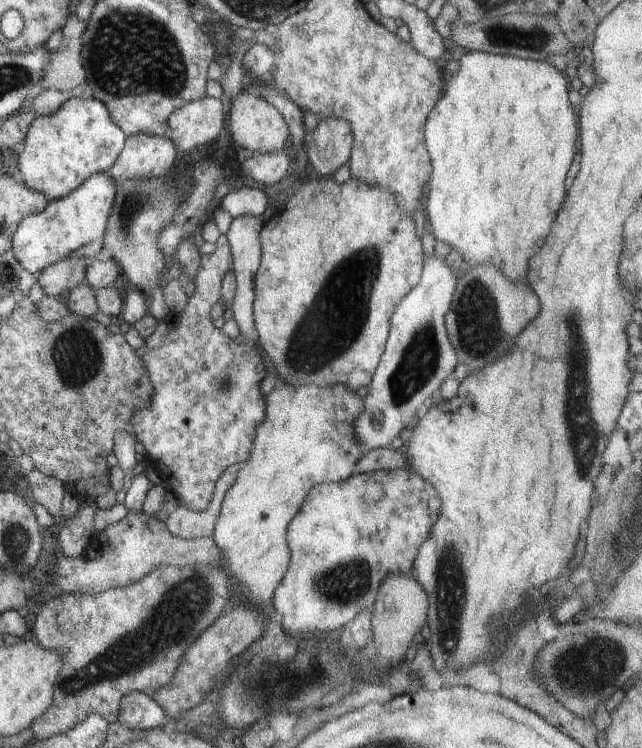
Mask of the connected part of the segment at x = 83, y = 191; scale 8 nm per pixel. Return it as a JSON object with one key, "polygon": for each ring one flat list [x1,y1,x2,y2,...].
{"polygon":[[108,174,93,175,76,190,58,201,52,201,41,213,22,220,13,237,13,253,30,274,38,276,50,265,69,256,86,258,103,248,106,227,113,209,117,184]]}

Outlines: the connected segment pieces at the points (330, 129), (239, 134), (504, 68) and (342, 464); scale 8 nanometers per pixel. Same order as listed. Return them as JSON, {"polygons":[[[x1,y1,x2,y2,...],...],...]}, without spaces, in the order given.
{"polygons":[[[319,119,316,129,309,134,306,150,306,160,323,177,334,176,334,173,351,158,353,147,353,132,347,120]],[[242,90,232,96,231,102,227,130,236,144,252,153,258,151,274,154,284,149,284,144,288,140,289,128,284,122,283,116,264,97,248,94]],[[476,52,468,54,466,58,460,59,460,72,456,74,444,74,448,80,446,92,440,98,438,106,428,116,426,122,425,143,427,151,432,160,432,172,430,180,426,186,426,198,424,200,424,212,428,214,428,226,433,230,435,240,450,244,451,248,461,252,466,265,490,265,498,268,508,280,518,283,518,280,526,278,528,272,528,260,540,252,544,246,546,236,550,234,550,226,556,220,556,214,566,198,566,176,570,172,570,164,574,162,576,154,576,138,578,138,578,126,576,126,576,115,572,111,572,106,568,101,568,80,563,72,557,70,552,61,533,61,522,57,512,56,492,56,494,52]],[[277,382,274,390,266,397,266,418,257,426,251,457,241,465,234,484,226,491,211,536,224,554,224,564,234,578,232,584,238,583,240,592,246,596,245,604,264,610,268,602,273,600,272,594,289,567,290,552,285,535,287,526,311,488,320,483,340,482,354,474,355,465,364,455,353,427,354,421,363,411,362,395,362,392,351,391,344,385,293,387]]]}

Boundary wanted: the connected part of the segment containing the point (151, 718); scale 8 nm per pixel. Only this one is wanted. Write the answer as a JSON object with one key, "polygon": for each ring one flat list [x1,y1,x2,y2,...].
{"polygon":[[140,691,122,697,118,714,118,722,131,731,168,727,170,721,162,707,152,697]]}

